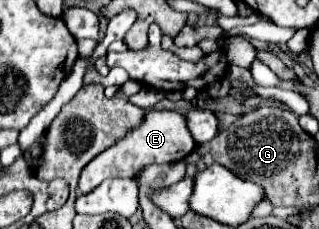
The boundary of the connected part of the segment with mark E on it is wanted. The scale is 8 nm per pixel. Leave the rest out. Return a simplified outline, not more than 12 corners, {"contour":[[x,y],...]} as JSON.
{"contour":[[149,110],[139,126],[97,154],[79,190],[137,178],[151,164],[195,148],[179,112]]}

